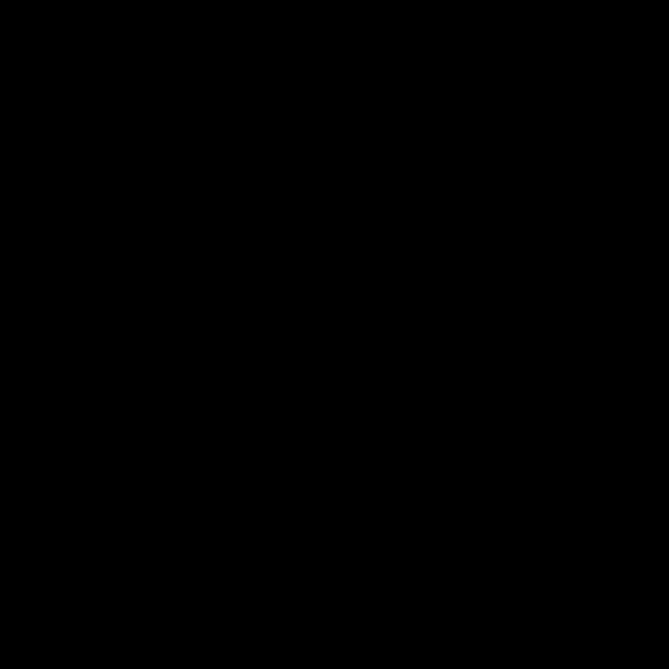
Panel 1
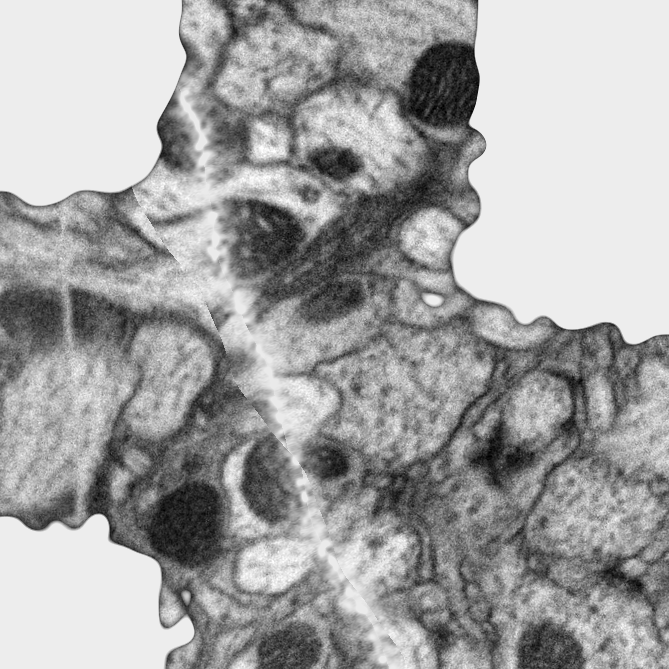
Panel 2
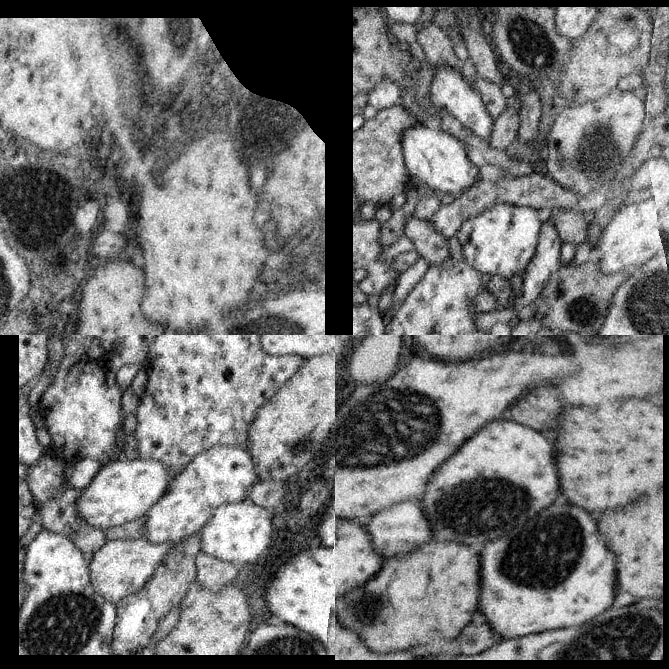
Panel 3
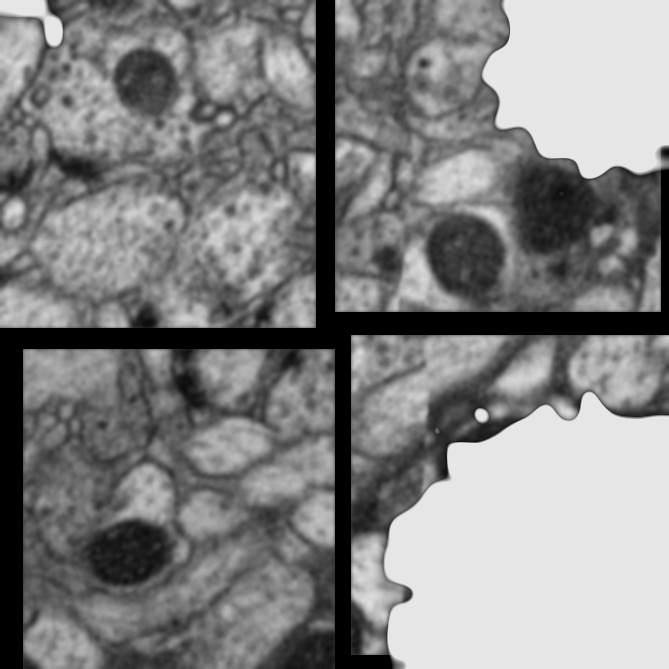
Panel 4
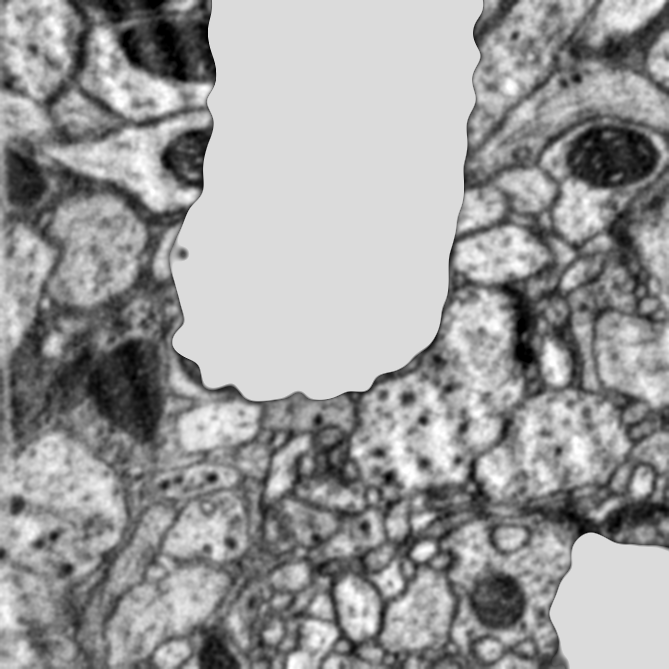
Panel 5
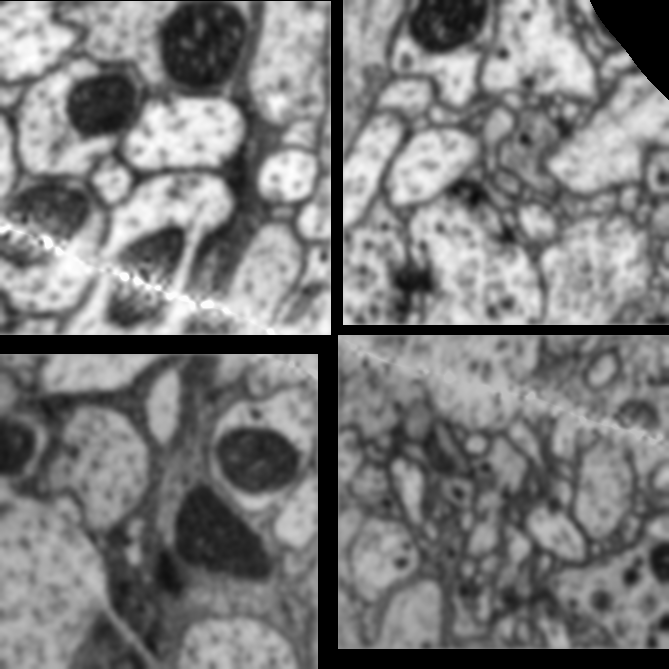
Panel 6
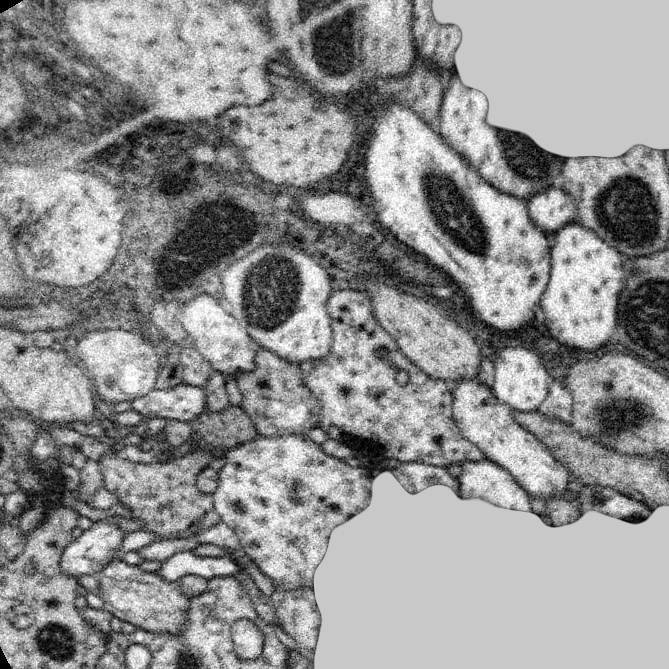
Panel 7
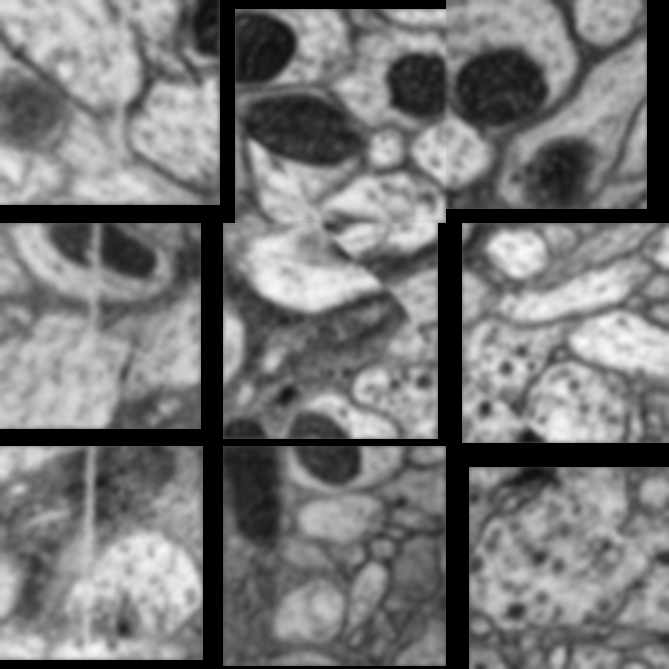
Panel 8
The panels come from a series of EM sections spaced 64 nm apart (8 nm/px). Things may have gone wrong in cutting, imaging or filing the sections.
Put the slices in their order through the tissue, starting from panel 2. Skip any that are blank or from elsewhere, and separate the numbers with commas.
2, 3, 4, 5, 6, 7, 8

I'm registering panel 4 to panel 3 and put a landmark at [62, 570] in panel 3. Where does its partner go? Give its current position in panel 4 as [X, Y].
[154, 501]

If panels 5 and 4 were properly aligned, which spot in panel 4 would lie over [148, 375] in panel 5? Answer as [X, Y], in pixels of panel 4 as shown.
[525, 221]

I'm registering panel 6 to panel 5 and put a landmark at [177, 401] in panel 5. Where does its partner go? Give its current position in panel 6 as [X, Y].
[256, 521]

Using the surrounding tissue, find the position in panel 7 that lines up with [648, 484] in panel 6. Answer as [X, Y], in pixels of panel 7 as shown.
[136, 638]

